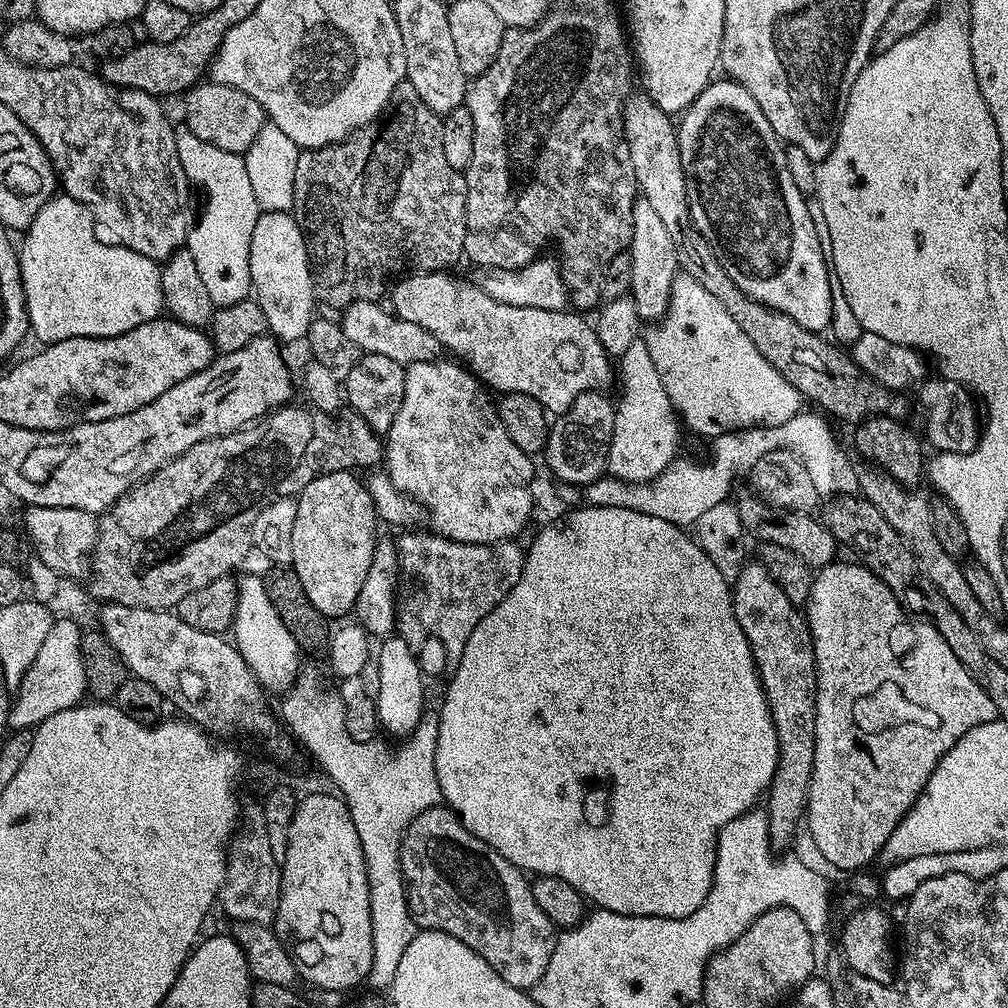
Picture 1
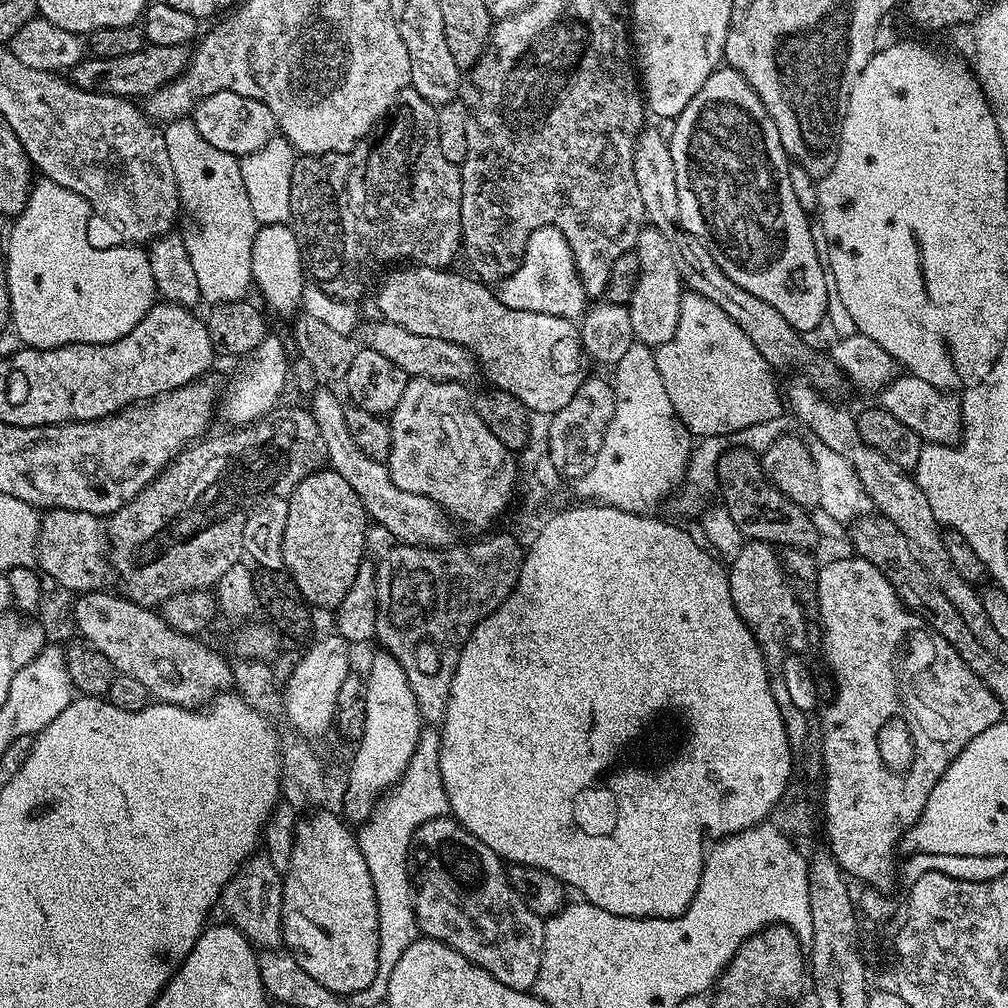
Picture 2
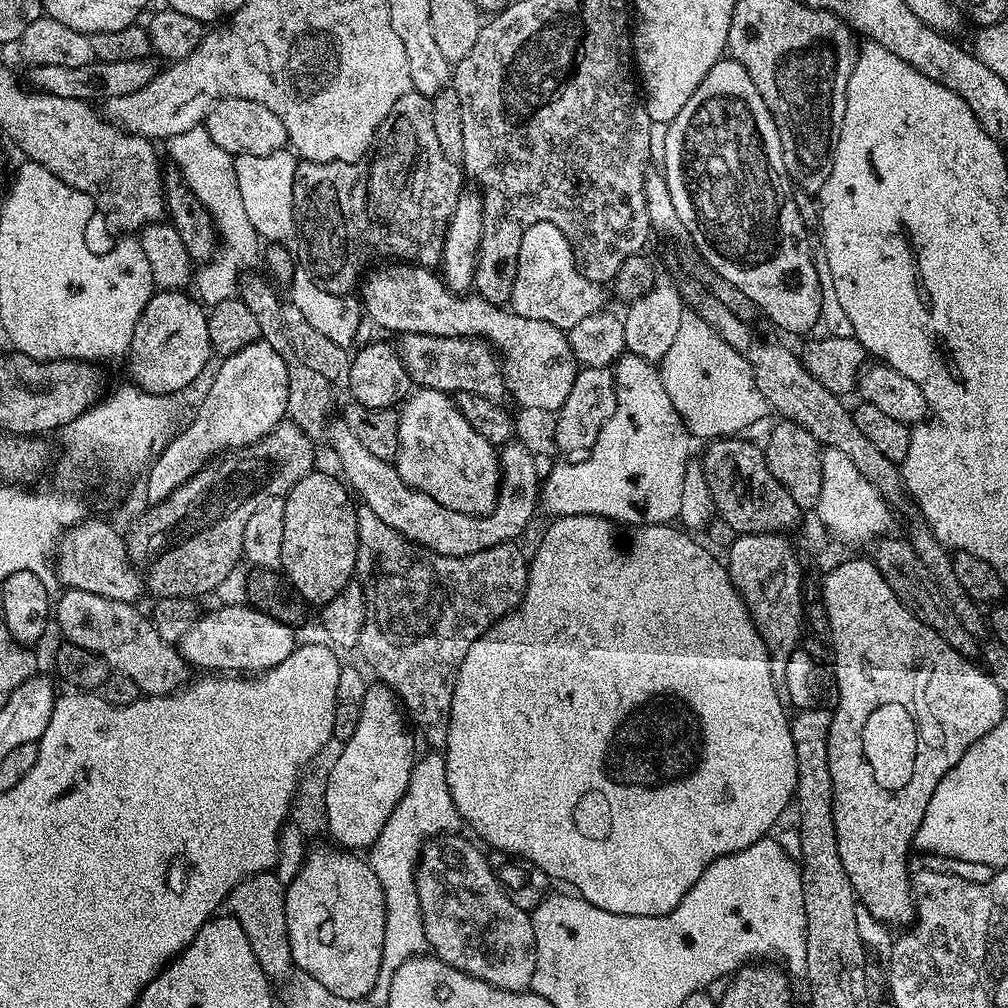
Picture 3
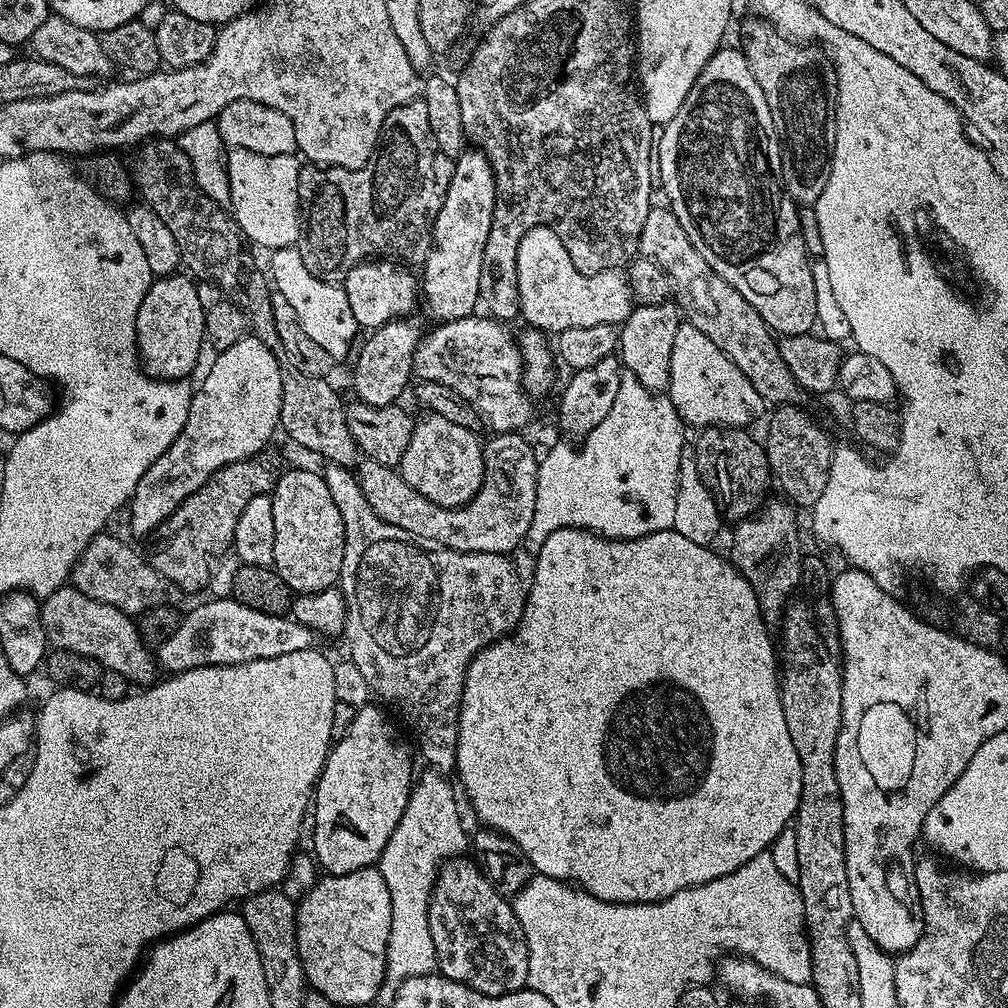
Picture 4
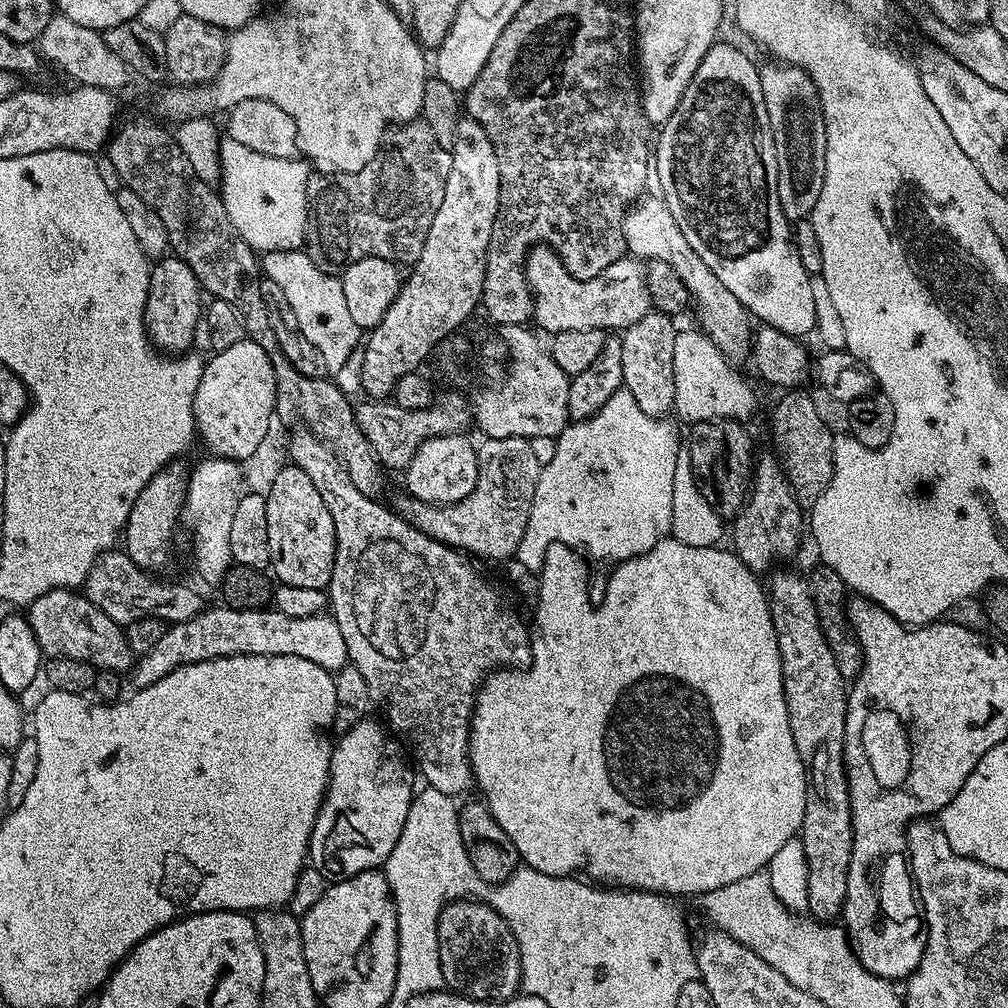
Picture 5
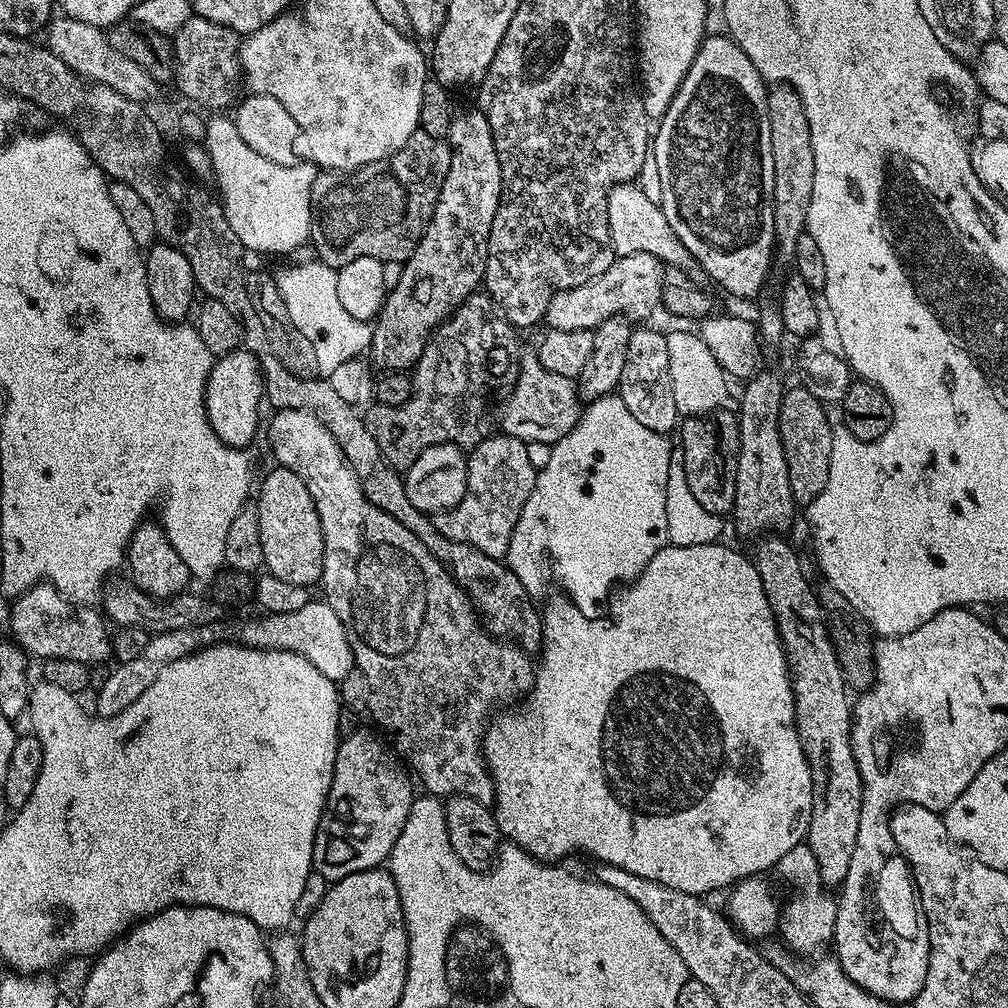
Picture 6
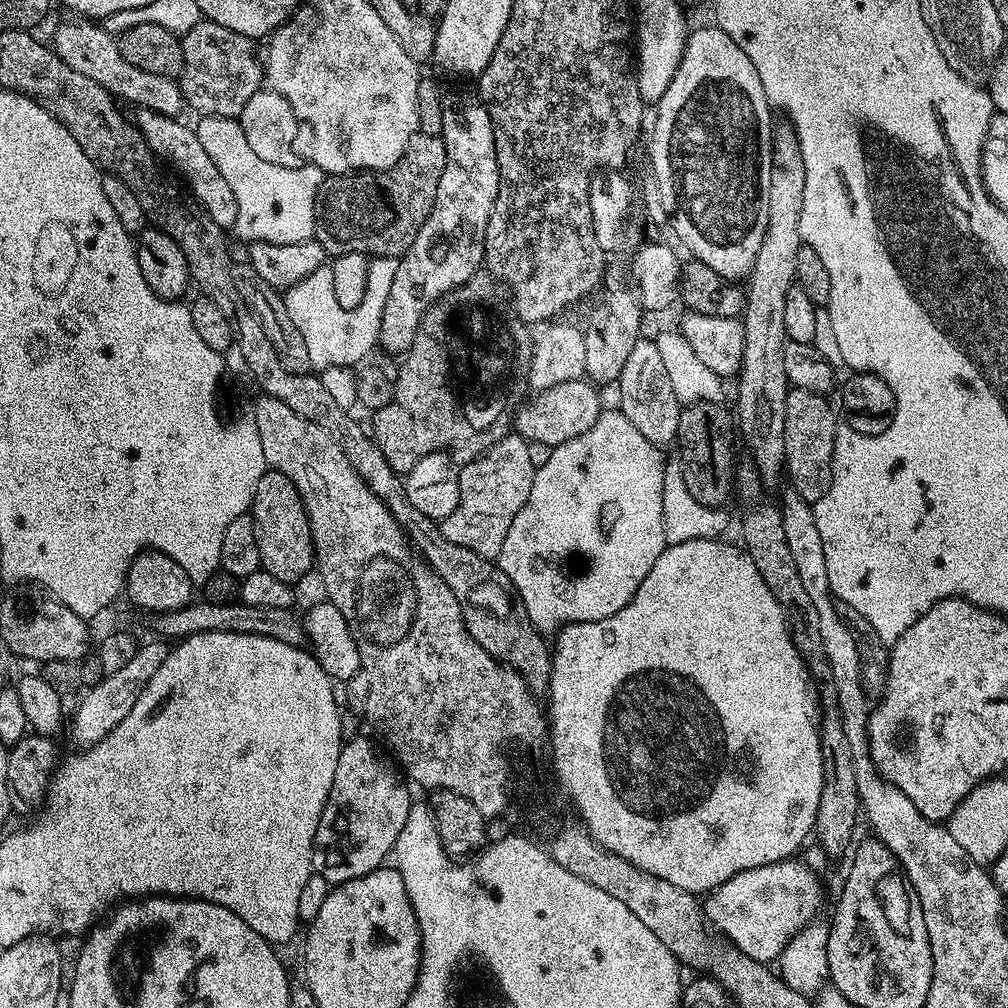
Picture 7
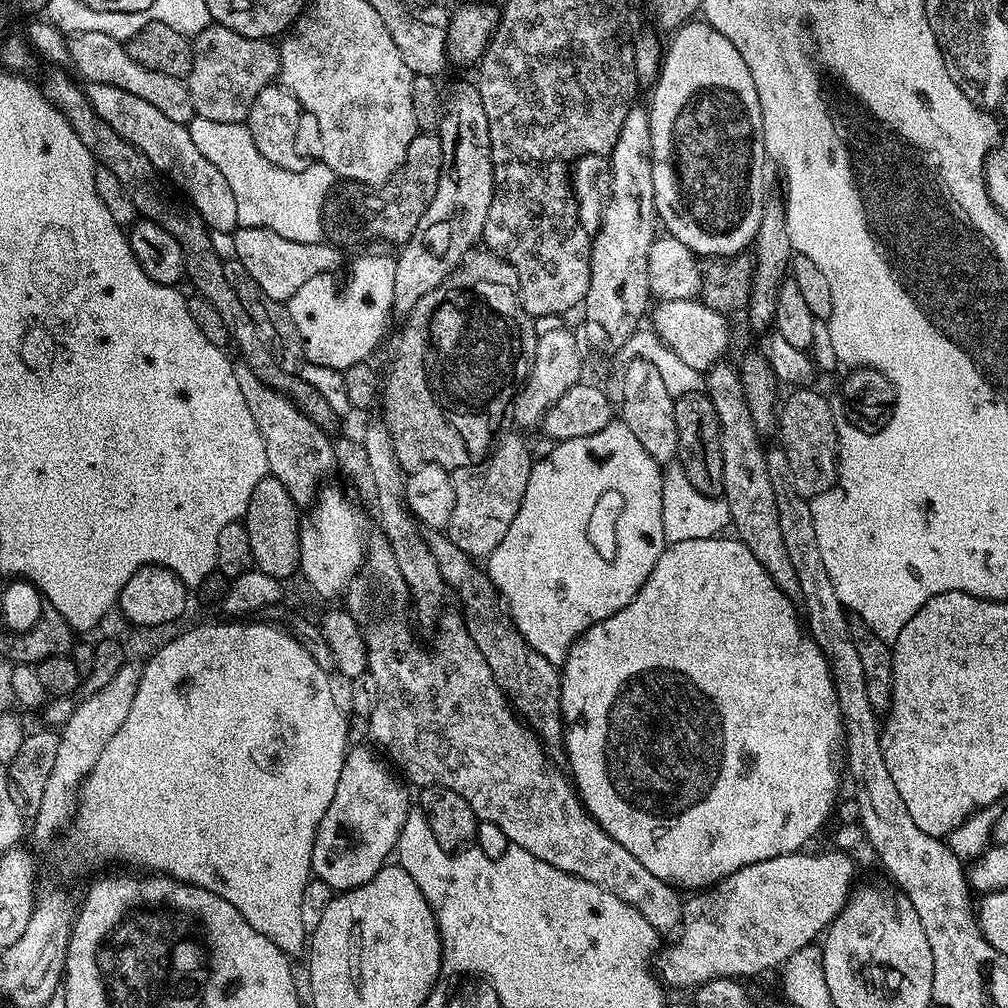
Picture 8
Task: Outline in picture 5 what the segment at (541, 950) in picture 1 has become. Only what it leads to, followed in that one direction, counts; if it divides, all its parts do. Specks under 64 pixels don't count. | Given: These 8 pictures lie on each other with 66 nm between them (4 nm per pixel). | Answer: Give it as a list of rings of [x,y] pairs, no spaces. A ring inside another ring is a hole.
[[[476,898],[450,900],[444,905],[436,920],[438,932],[438,958],[445,985],[461,996],[472,996],[476,1000],[511,1000],[521,991],[520,983],[520,951],[510,930],[510,926],[491,903],[479,904]]]

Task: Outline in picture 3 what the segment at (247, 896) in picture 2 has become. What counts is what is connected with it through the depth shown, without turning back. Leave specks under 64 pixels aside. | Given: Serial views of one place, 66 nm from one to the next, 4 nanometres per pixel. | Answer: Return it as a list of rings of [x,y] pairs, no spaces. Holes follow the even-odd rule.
[[[275,871],[260,872],[243,880],[226,901],[227,911],[238,922],[238,926],[242,926],[246,938],[250,938],[250,950],[254,950],[254,958],[258,958],[258,966],[262,966],[264,973],[276,982],[283,981],[294,968],[290,934],[286,930],[285,887],[285,884],[278,882]]]

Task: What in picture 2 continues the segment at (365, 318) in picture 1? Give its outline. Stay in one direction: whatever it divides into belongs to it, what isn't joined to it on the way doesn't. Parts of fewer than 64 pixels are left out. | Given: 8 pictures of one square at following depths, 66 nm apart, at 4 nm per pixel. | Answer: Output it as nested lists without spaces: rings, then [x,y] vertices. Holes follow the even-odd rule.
[[[375,318],[368,325],[365,323],[363,347],[378,350],[382,358],[390,358],[394,366],[407,372],[409,377],[430,378],[431,380],[455,380],[468,382],[472,375],[477,375],[478,365],[475,356],[454,342],[446,342],[442,338],[426,338],[422,334],[410,334],[410,330],[402,330],[402,326],[392,324],[383,318]]]

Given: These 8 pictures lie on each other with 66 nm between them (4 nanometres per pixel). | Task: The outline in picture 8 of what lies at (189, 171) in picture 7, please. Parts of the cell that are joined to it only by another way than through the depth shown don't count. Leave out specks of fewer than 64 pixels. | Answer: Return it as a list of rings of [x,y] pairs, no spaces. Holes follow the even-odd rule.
[[[89,83],[86,91],[98,118],[102,118],[106,126],[146,154],[156,171],[179,189],[183,199],[195,208],[212,232],[235,233],[240,227],[240,198],[218,166],[214,166],[214,162],[210,162],[210,158],[205,158],[198,146],[194,146],[194,138],[190,138],[187,124],[173,122],[162,114],[162,110],[158,110],[158,106],[150,106],[150,102],[126,90],[118,90],[118,86]]]

